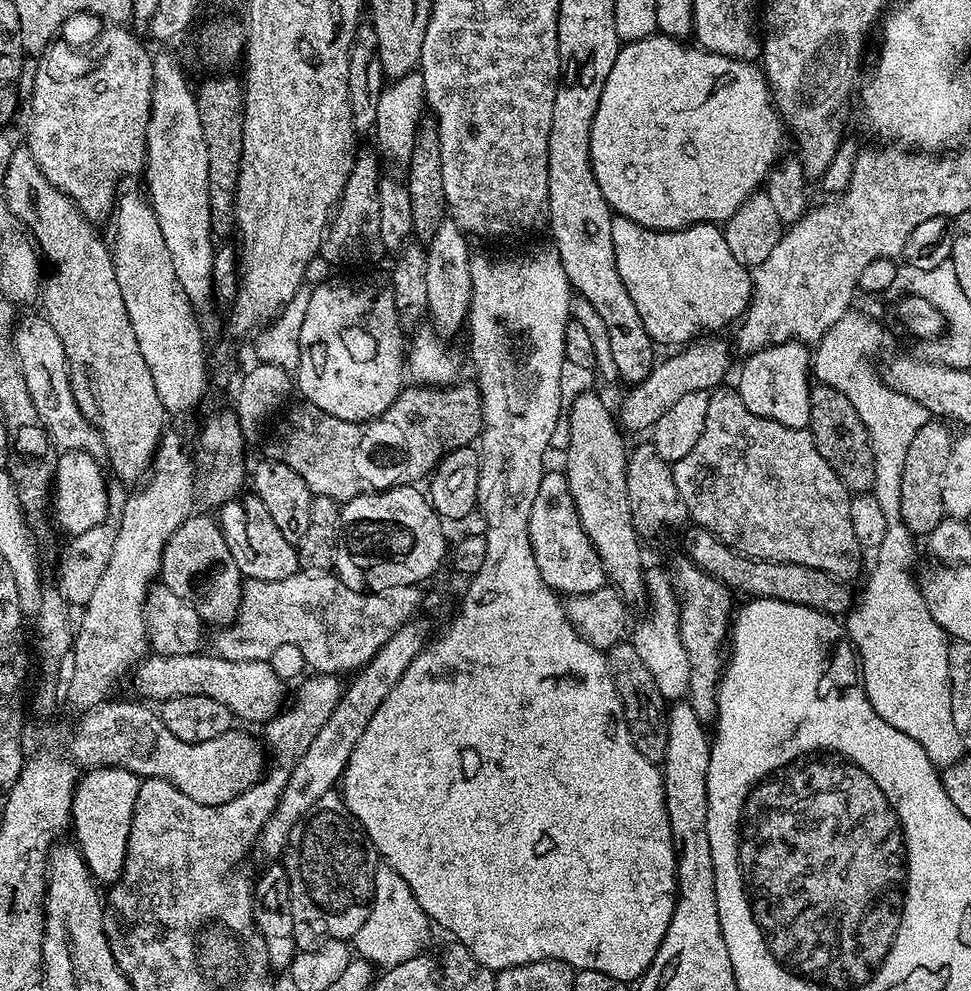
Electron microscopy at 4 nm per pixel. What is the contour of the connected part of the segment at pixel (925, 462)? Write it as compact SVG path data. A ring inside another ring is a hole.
M929 419L927 424L914 434L914 442L906 450L906 462L902 462L902 522L912 531L913 537L927 538L946 519L942 506L942 474L954 439L948 433L947 423L939 419Z

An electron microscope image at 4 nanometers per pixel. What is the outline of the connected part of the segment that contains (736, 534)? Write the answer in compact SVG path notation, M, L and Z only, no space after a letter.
M720 386L709 395L706 430L702 430L702 438L698 438L694 450L672 465L674 486L678 486L689 517L744 556L810 566L829 572L838 580L852 582L860 572L862 547L850 518L852 496L848 487L834 474L826 458L818 454L808 428L782 426L782 422L752 414L739 391L731 392L726 387Z

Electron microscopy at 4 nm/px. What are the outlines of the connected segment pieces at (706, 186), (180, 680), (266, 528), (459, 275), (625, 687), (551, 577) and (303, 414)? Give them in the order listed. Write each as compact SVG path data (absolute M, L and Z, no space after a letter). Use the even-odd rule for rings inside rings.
M653 34L625 43L618 58L614 58L610 78L606 78L602 98L598 102L598 114L594 114L594 126L590 134L594 178L598 178L598 186L613 213L630 218L643 228L653 228L655 232L673 232L679 228L688 228L691 224L723 222L730 219L738 210L738 206L745 204L755 192L761 191L774 165L781 159L780 151L784 148L786 125L774 103L774 93L768 77L764 75L763 67L756 62L736 60L733 56L723 56L717 52L706 52L699 46L687 48L684 44L687 43L663 34Z
M150 654L136 665L132 672L134 688L141 699L156 702L170 700L176 696L205 696L222 702L232 711L237 721L249 720L257 726L263 725L281 711L286 704L284 688L286 682L274 674L268 660L238 662L215 654L158 655Z
M255 494L244 495L237 495L218 508L218 523L226 538L226 546L230 546L230 554L234 554L241 577L248 580L281 580L301 571L297 545L291 544L282 530L274 526L274 518L270 518L266 506L262 506Z
M445 218L435 231L434 238L428 241L426 246L427 256L427 301L428 313L427 319L432 324L441 337L456 336L460 331L465 331L468 321L468 307L472 301L472 283L470 282L470 260L472 250L468 246L469 239L467 235L461 231L460 227L451 218Z
M621 642L607 649L610 678L614 678L614 686L618 690L618 698L624 707L626 726L632 735L634 746L642 758L651 764L659 765L666 754L666 738L668 737L668 714L666 699L659 692L649 666L642 662L641 655L635 650L632 642Z
M545 471L538 486L538 494L534 497L534 506L530 506L528 529L530 546L534 550L534 562L538 562L538 570L553 592L565 597L581 596L605 587L604 563L601 562L586 530L580 525L568 478L563 471Z
M463 379L461 382L457 382L453 385L447 386L433 386L433 385L417 385L412 384L403 387L398 397L387 407L380 416L375 416L373 419L364 421L362 423L346 422L340 418L334 418L333 415L326 414L324 410L320 410L312 403L302 400L300 404L294 405L292 408L287 407L284 415L273 428L267 433L267 440L264 444L263 457L268 460L283 462L286 466L289 466L296 474L301 475L302 480L310 486L310 490L315 496L324 496L328 498L334 498L341 504L347 503L353 500L354 497L362 496L365 492L379 492L388 488L412 486L419 483L420 479L423 481L436 467L439 460L446 452L450 452L454 449L465 448L473 445L480 435L480 431L483 428L483 420L481 418L481 392L480 385L473 379Z

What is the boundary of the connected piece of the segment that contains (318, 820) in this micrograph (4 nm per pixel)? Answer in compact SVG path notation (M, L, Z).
M339 791L326 793L293 826L282 863L288 872L297 949L317 948L325 940L351 941L372 907L378 853Z

